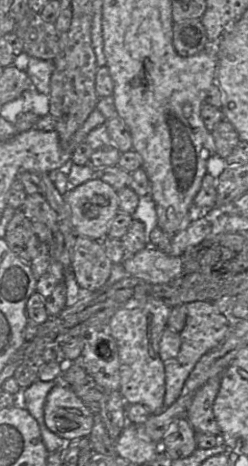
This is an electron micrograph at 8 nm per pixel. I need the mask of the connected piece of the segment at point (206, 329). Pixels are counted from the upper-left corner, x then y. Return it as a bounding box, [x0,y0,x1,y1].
[162,301,232,408]

